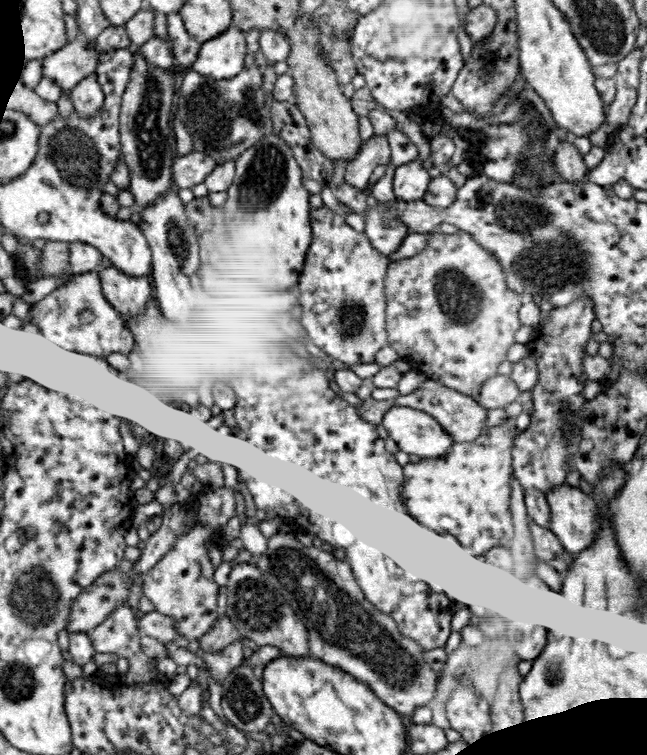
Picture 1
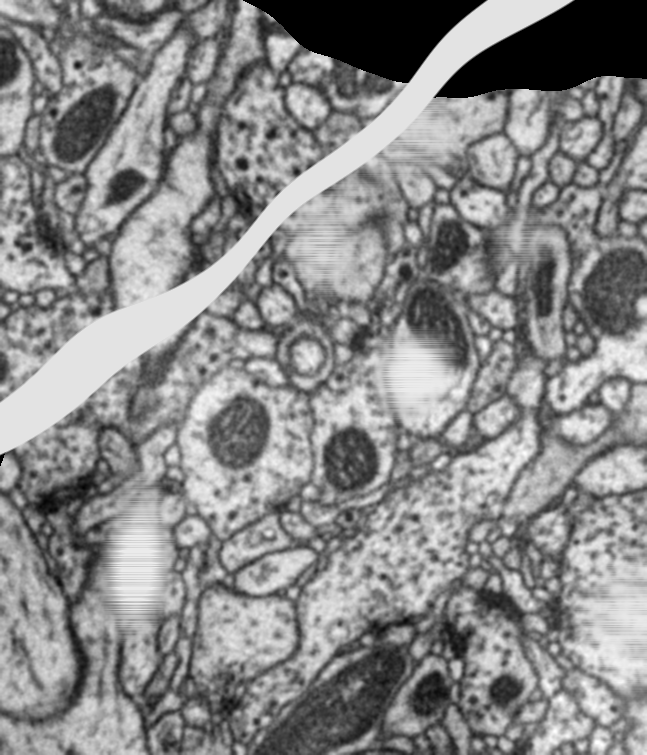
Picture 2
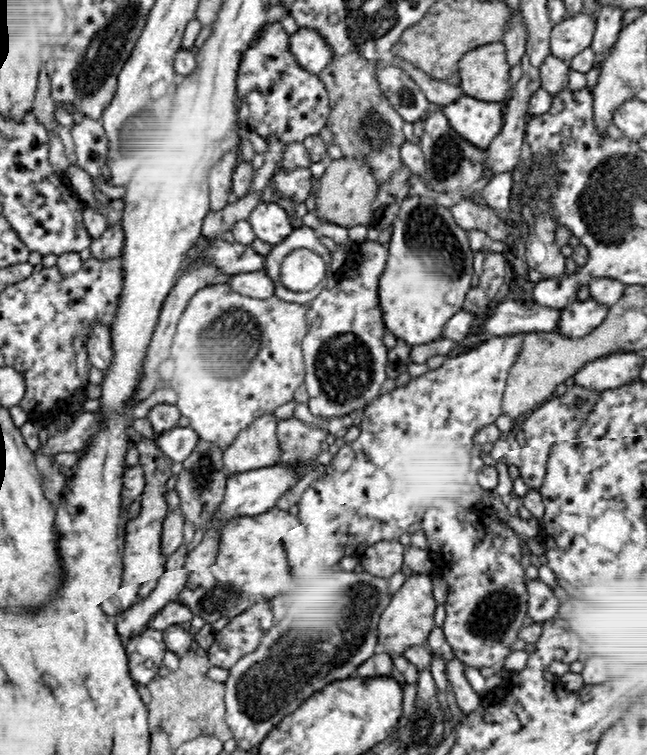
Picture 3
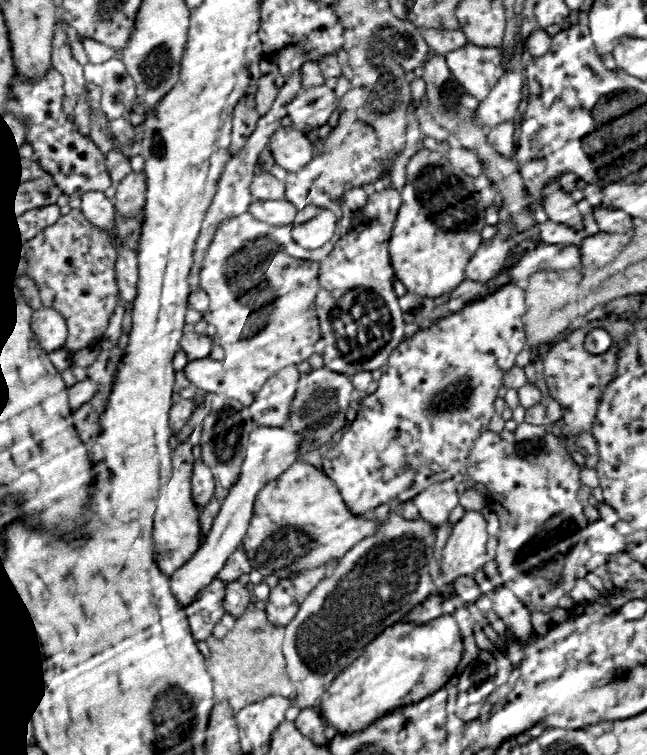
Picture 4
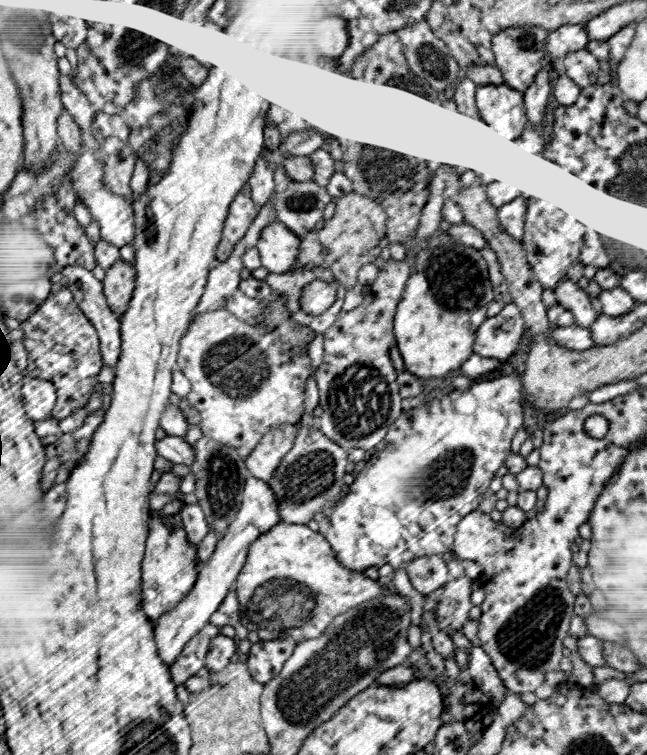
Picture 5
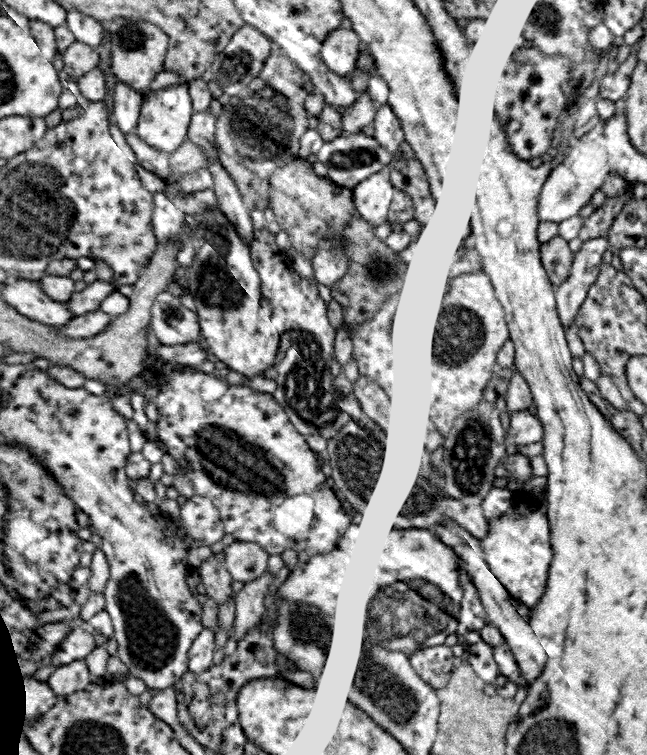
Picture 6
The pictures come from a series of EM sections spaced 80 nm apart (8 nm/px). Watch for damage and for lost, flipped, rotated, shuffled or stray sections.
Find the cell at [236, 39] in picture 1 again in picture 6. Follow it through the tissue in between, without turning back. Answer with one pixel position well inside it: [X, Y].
[165, 114]

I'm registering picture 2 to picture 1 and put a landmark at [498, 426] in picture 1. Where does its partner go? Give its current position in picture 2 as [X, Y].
[203, 567]

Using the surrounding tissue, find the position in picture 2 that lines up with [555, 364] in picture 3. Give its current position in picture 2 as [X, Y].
[562, 464]

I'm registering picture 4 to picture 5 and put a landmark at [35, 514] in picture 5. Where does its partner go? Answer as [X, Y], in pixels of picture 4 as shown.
[57, 450]

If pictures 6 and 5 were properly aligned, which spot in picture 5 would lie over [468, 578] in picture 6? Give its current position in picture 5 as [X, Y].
[235, 571]

